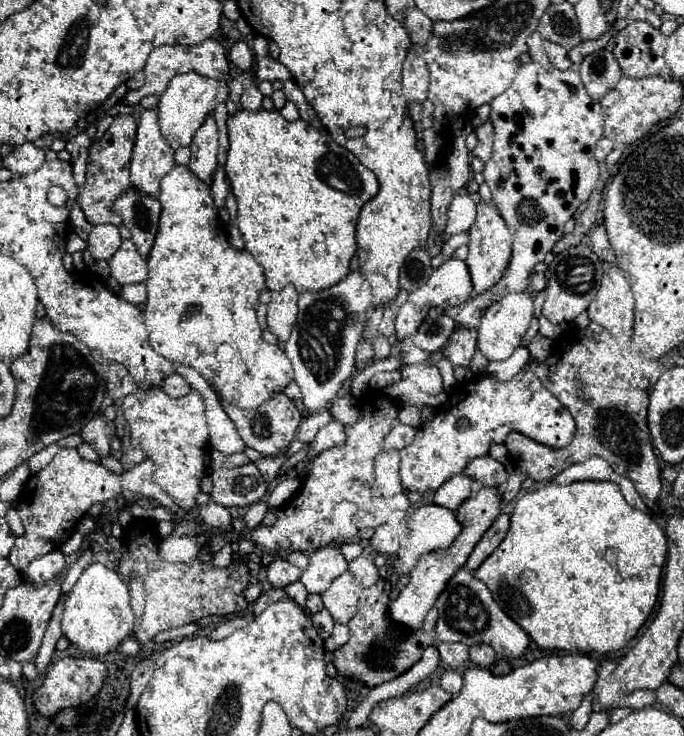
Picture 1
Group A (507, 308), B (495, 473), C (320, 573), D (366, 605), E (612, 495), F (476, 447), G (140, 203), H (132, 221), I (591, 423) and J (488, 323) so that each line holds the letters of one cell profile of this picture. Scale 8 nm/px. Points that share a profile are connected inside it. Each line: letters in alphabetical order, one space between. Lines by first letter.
A J
B
C
D
E
F
G H
I

